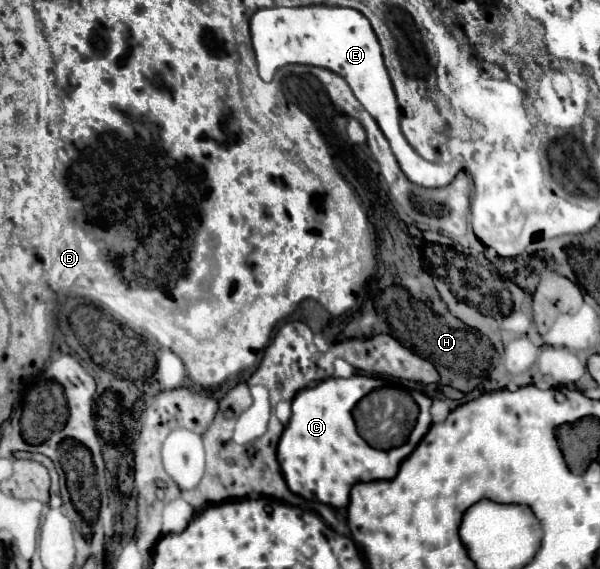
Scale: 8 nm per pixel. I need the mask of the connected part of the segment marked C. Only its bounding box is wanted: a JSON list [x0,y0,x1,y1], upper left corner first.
[277,374,432,508]

